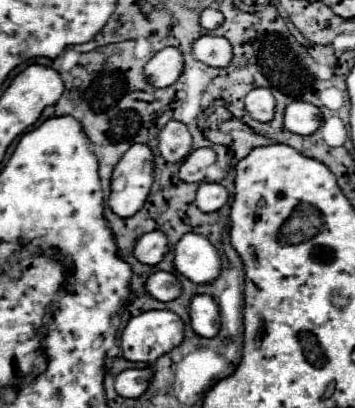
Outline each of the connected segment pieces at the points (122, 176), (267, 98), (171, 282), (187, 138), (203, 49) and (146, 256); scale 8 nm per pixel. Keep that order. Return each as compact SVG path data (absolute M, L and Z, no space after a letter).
M134 143L114 167L114 189L110 207L120 217L130 217L142 209L154 181L154 153L144 143Z
M252 89L246 95L246 111L250 113L252 119L260 121L260 123L268 123L274 117L274 95L270 93L270 89Z
M156 271L154 275L150 275L146 281L146 289L158 301L172 301L182 293L180 281L174 273L168 271Z
M168 121L158 139L160 139L160 145L158 145L160 155L166 161L180 163L192 151L192 135L190 135L188 127L180 121Z
M204 35L194 43L194 57L212 67L226 67L232 59L232 47L226 37Z
M150 231L140 237L134 247L134 255L138 261L146 265L158 265L168 251L168 239L162 231Z

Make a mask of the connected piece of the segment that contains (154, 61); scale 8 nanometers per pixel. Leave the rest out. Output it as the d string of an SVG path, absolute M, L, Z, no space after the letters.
M166 47L162 51L158 51L144 67L146 77L150 83L154 83L156 87L168 87L172 83L176 83L176 79L182 75L184 71L184 59L182 59L182 51L178 47Z

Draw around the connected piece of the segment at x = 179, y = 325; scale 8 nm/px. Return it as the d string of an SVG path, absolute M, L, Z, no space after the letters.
M144 311L122 331L122 353L128 361L154 363L184 339L184 321L174 311Z

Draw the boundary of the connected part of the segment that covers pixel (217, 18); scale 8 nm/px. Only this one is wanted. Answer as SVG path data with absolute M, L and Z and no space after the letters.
M214 7L204 9L204 11L202 11L202 15L200 15L200 23L202 23L202 27L204 27L204 29L208 29L208 31L212 31L212 29L220 27L220 25L222 25L222 21L224 21L224 15L222 15L218 9L214 9Z

